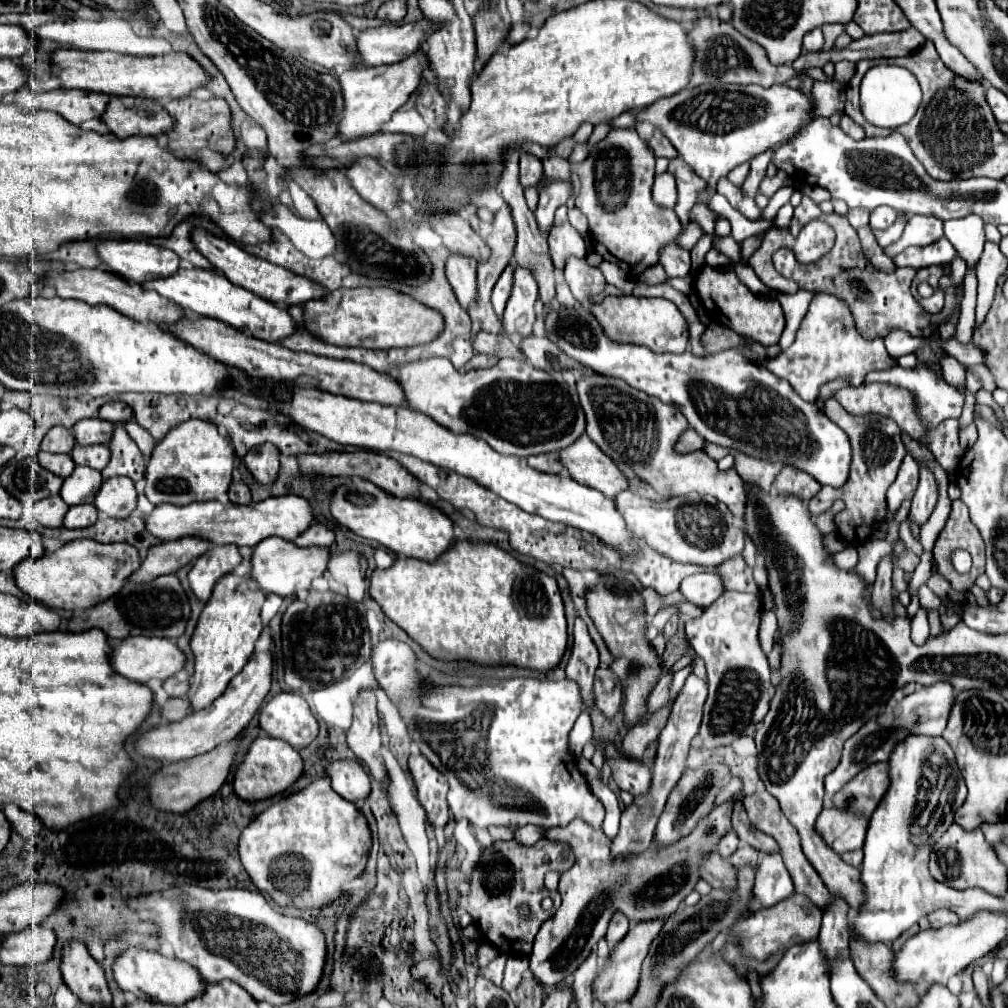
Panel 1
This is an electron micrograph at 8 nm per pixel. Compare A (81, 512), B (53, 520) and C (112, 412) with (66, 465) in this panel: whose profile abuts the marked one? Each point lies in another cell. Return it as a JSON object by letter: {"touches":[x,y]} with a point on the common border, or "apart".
{"A":"apart","B":"apart","C":"apart"}

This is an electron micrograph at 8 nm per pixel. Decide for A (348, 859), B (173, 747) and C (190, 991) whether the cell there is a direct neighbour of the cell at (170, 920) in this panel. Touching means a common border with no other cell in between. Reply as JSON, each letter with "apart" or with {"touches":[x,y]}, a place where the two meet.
{"A":{"touches":[264,895]},"B":"apart","C":{"touches":[192,966]}}

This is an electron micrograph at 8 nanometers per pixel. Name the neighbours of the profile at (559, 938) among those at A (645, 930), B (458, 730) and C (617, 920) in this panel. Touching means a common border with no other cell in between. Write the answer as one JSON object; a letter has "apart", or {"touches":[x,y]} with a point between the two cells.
{"A":{"touches":[648,919]},"B":{"touches":[573,820]},"C":{"touches":[611,916]}}

